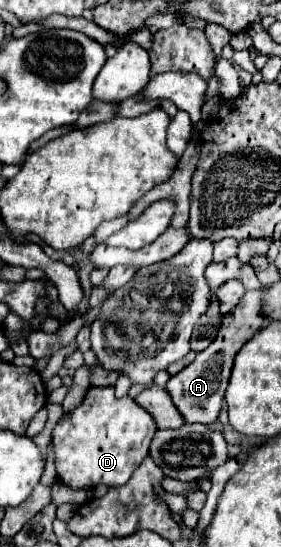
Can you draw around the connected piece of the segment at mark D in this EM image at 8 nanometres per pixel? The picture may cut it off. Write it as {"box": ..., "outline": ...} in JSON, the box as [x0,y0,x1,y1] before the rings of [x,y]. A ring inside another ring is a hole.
{"box":[52,387,158,487],"outline":[[[90,387],[84,401],[78,409],[74,409],[68,417],[62,417],[52,433],[54,445],[56,445],[56,471],[64,485],[70,487],[94,487],[98,483],[104,483],[108,487],[122,485],[130,479],[138,463],[148,457],[150,443],[156,435],[158,427],[154,427],[154,417],[150,417],[148,411],[138,407],[132,397],[116,397],[114,387]]]}

